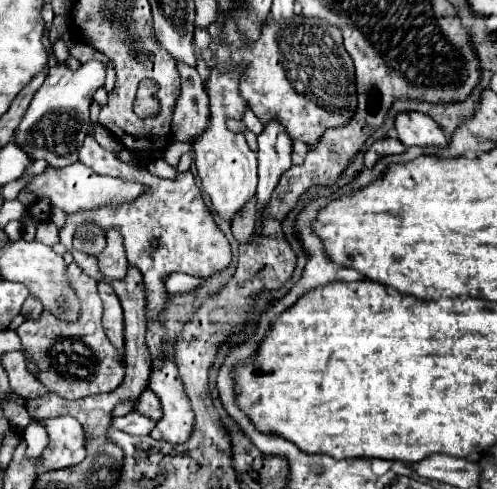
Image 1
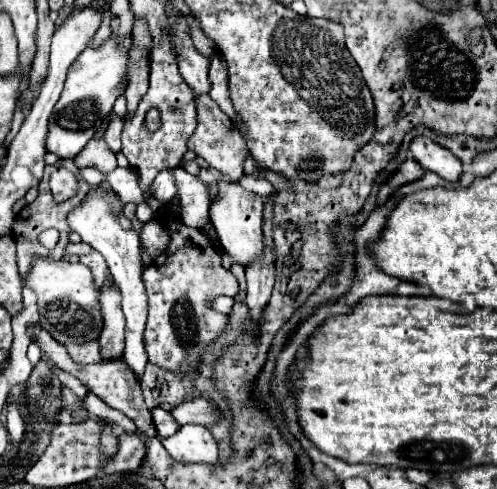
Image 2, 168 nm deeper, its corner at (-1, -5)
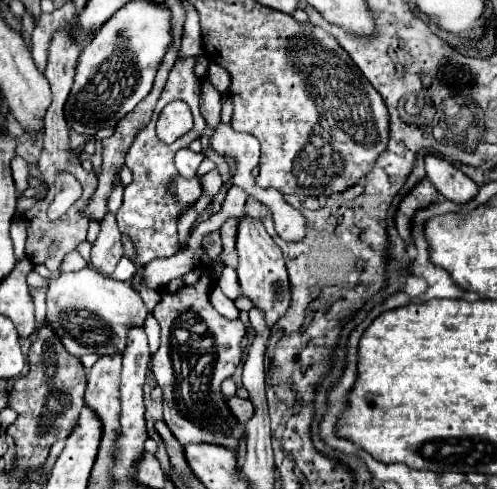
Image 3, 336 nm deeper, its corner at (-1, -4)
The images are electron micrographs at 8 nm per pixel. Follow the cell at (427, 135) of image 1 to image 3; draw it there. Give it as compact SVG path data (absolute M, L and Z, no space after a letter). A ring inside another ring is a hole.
M425 155L425 171L437 191L455 203L467 203L477 193L475 181L439 155Z

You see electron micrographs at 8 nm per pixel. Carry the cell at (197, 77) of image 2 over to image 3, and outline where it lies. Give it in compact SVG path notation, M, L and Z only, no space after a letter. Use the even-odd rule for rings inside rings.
M209 79L201 81L201 115L207 121L209 129L215 129L219 123L219 113L221 113L221 93L211 87Z

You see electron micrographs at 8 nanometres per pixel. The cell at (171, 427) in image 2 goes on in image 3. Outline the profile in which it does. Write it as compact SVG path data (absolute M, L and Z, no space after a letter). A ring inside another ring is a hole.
M197 265L179 279L159 289L161 301L153 309L153 317L161 327L161 345L153 355L153 375L163 389L163 421L181 445L217 443L237 449L243 425L233 419L221 395L223 379L231 377L241 363L241 341L245 325L241 319L225 319L209 301L213 289L213 273L207 265Z

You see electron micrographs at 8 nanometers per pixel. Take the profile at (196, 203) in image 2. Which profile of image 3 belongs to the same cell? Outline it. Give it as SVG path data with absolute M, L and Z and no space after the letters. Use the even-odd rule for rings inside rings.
M217 169L203 175L201 179L203 179L203 195L207 195L207 197L215 197L219 193L219 189L223 187L223 181L221 181Z

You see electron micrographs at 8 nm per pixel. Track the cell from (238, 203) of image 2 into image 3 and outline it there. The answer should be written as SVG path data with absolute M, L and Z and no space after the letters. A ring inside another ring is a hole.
M243 215L237 219L237 275L239 275L239 285L243 295L247 295L255 307L259 307L265 313L267 325L273 327L273 323L287 311L287 305L291 301L289 295L289 279L287 279L287 269L285 261L281 255L281 249L273 241L273 237L265 231L263 221Z

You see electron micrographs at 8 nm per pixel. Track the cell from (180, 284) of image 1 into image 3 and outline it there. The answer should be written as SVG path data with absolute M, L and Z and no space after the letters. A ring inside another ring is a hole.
M213 287L213 289L211 289L211 303L213 303L213 307L215 307L223 317L227 317L227 319L235 319L235 317L239 315L235 303L233 303L219 287Z

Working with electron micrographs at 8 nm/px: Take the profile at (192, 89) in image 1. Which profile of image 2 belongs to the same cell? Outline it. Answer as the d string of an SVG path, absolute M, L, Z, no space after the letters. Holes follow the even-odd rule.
M211 96L197 98L197 130L193 132L187 146L193 148L199 156L203 156L209 162L209 166L223 172L223 176L227 176L229 180L239 180L243 176L243 164L249 156L247 144L243 136L237 132L231 118L225 112L221 112L221 108L211 100Z

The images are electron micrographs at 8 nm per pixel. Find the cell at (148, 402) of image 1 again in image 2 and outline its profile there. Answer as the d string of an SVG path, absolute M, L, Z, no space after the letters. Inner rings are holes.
M207 398L183 402L171 414L179 420L179 424L201 424L205 428L211 428L219 420L219 410Z

